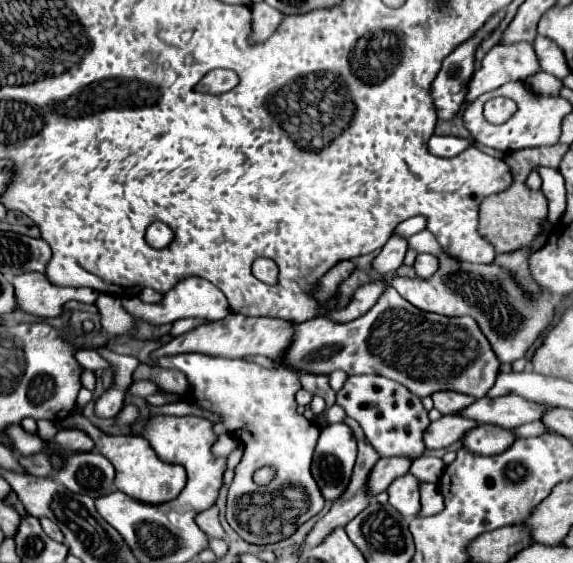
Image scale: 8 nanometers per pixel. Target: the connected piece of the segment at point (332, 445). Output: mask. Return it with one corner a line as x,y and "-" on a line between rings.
333,423
321,429
311,473
325,499
335,501
347,487
355,465
357,443
345,423

